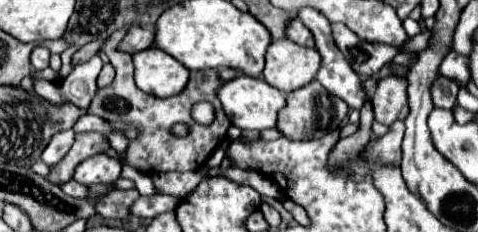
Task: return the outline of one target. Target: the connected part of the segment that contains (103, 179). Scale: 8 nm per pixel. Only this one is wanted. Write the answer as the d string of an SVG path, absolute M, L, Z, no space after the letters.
M92 156L90 160L84 160L78 166L78 172L74 174L74 180L80 184L112 184L120 178L120 162L116 158L108 156Z

